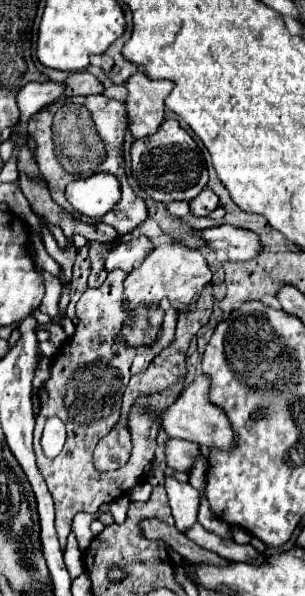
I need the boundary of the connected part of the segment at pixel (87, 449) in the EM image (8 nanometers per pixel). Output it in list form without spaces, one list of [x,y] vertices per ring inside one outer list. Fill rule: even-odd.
[[[111,271],[105,279],[105,283],[99,289],[87,289],[83,293],[83,297],[77,301],[77,327],[75,327],[75,335],[63,343],[63,347],[57,351],[57,355],[53,357],[51,363],[51,377],[47,379],[47,383],[41,387],[41,419],[37,419],[35,425],[35,439],[33,439],[33,447],[35,447],[35,455],[37,455],[37,467],[39,471],[43,471],[43,479],[49,487],[49,493],[55,499],[55,529],[57,529],[57,537],[61,543],[61,551],[65,551],[65,543],[67,543],[67,535],[71,531],[71,521],[75,517],[75,513],[83,511],[83,509],[99,509],[103,503],[111,503],[113,499],[119,499],[123,495],[127,495],[131,491],[131,487],[137,485],[137,481],[143,477],[145,467],[151,463],[153,459],[153,451],[155,451],[155,437],[157,437],[157,429],[159,425],[149,421],[147,415],[141,413],[141,403],[135,403],[127,413],[127,427],[131,433],[131,443],[133,443],[133,451],[131,451],[131,459],[127,461],[125,467],[119,467],[117,471],[97,471],[93,465],[93,451],[95,445],[99,443],[101,437],[105,437],[121,419],[121,397],[125,393],[125,387],[129,383],[129,379],[139,373],[145,371],[149,367],[149,363],[165,349],[173,343],[175,339],[175,325],[177,325],[177,311],[169,305],[169,301],[161,301],[159,305],[165,311],[165,319],[163,319],[163,335],[161,339],[153,345],[153,347],[141,347],[141,349],[129,349],[123,345],[115,343],[115,335],[121,331],[121,325],[125,321],[125,311],[121,309],[121,301],[123,301],[123,281],[125,281],[125,273],[123,271]],[[43,417],[59,417],[63,421],[67,421],[67,441],[63,451],[55,457],[49,459],[43,455],[41,451],[41,435],[43,435]]]

